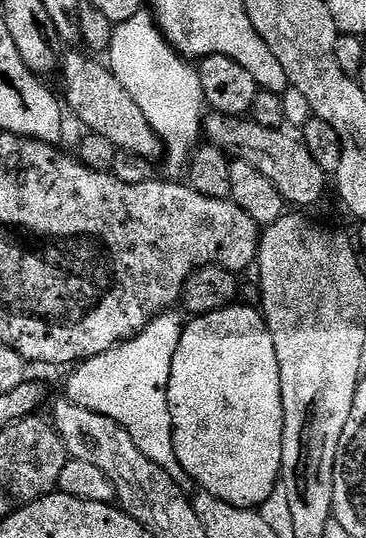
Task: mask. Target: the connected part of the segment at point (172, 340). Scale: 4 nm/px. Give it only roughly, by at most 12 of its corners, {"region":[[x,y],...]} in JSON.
{"region":[[183,316],[77,364],[71,403],[120,424],[171,479],[168,385]]}

